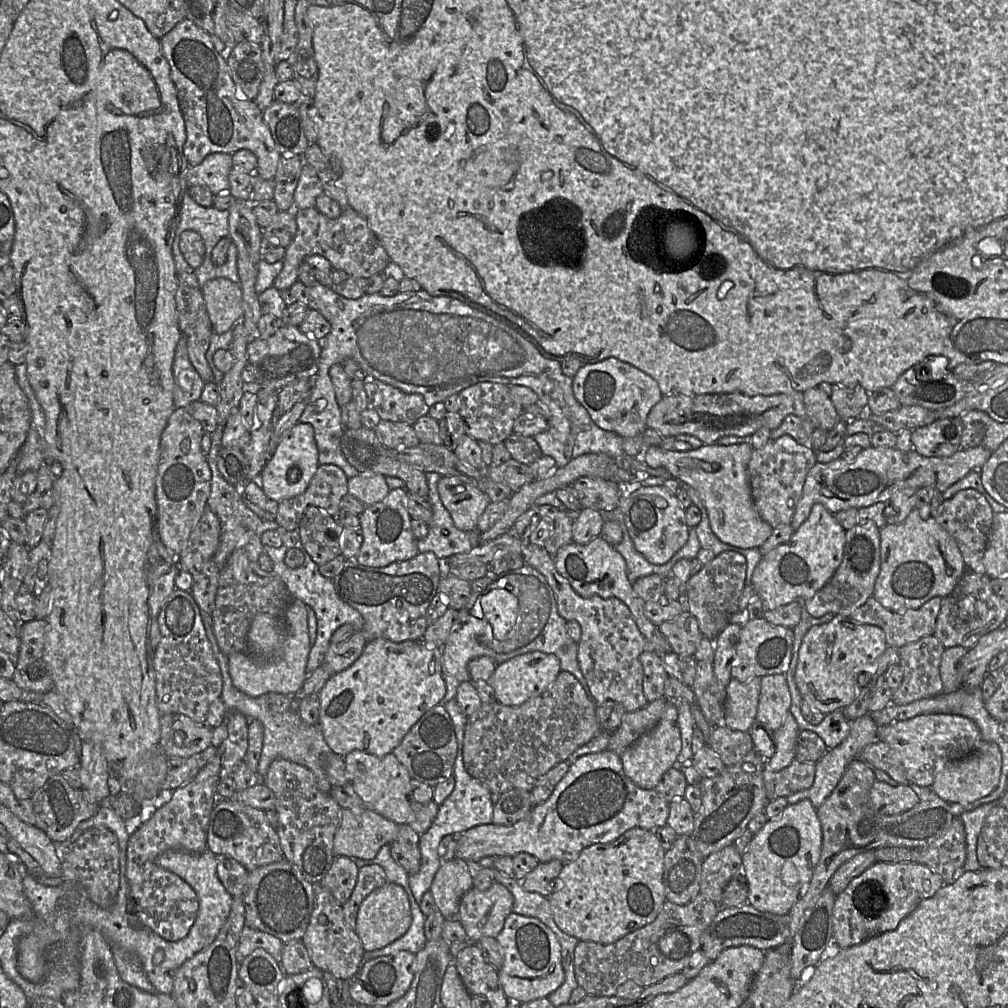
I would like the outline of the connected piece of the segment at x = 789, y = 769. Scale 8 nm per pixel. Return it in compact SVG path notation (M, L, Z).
M796 758L780 771L765 767L763 782L767 799L773 801L810 788L814 782L815 770L816 763L800 762Z

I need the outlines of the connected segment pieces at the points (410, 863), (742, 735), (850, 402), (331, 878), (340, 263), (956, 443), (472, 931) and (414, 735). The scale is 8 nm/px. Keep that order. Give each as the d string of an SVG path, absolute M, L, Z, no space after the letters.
M403 824L396 840L390 844L393 859L409 875L417 873L421 867L420 836L409 824Z
M715 726L707 745L719 755L726 767L737 764L754 749L748 731L732 730L727 726Z
M831 385L832 392L829 397L840 419L850 421L866 413L869 392L862 387Z
M337 856L320 884L328 889L337 902L344 905L357 883L359 868L353 859Z
M349 205L341 209L341 215L335 219L328 218L316 207L299 209L295 221L297 224L296 235L285 248L285 256L282 260L283 268L273 283L273 287L279 291L289 290L298 280L298 269L306 256L323 256L334 269L363 278L383 274L390 263L387 251L368 225L367 220L358 215Z
M959 416L937 419L911 432L913 450L926 457L951 456L961 449L964 424Z
M498 882L485 891L472 888L466 892L460 902L459 921L468 939L478 943L485 937L496 938L512 913L513 904L513 894Z
M439 704L420 718L393 753L406 767L411 779L434 788L454 775L457 750L458 744L453 720L445 707Z

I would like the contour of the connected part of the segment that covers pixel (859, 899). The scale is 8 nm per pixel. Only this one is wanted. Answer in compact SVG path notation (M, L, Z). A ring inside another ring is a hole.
M876 862L836 896L833 908L833 941L838 949L860 944L881 933L895 930L900 921L912 913L924 899L932 897L945 881L928 866L917 862Z

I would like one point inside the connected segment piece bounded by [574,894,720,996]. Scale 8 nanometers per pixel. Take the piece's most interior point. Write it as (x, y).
(663, 947)

